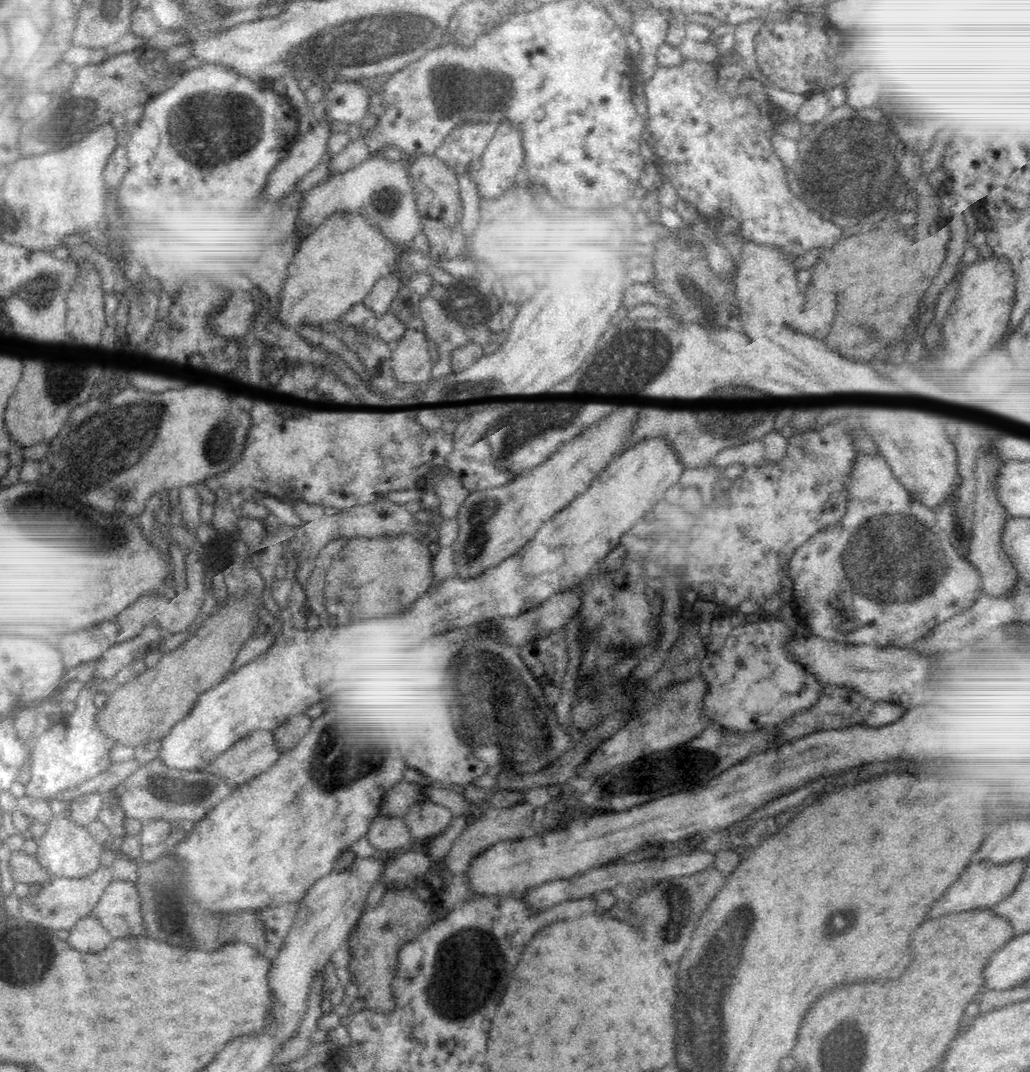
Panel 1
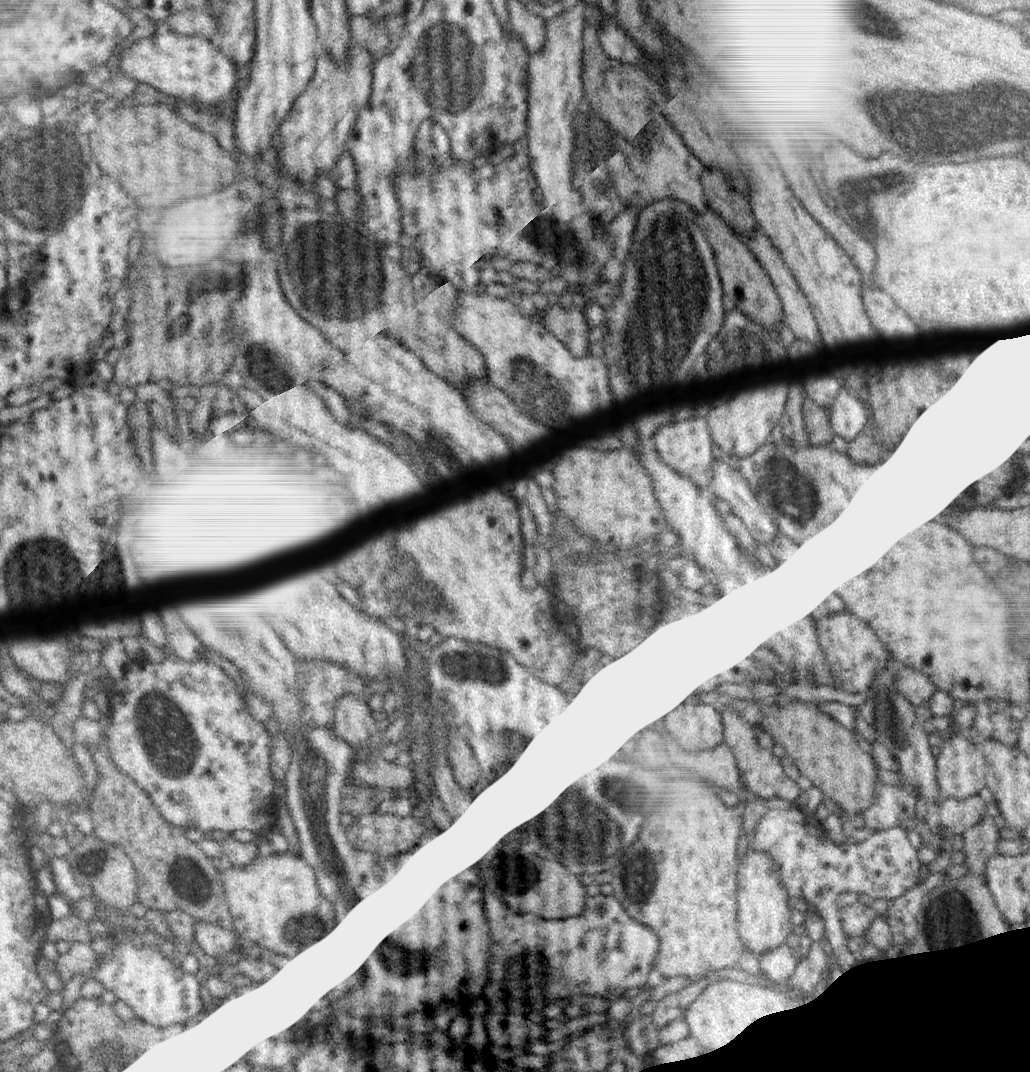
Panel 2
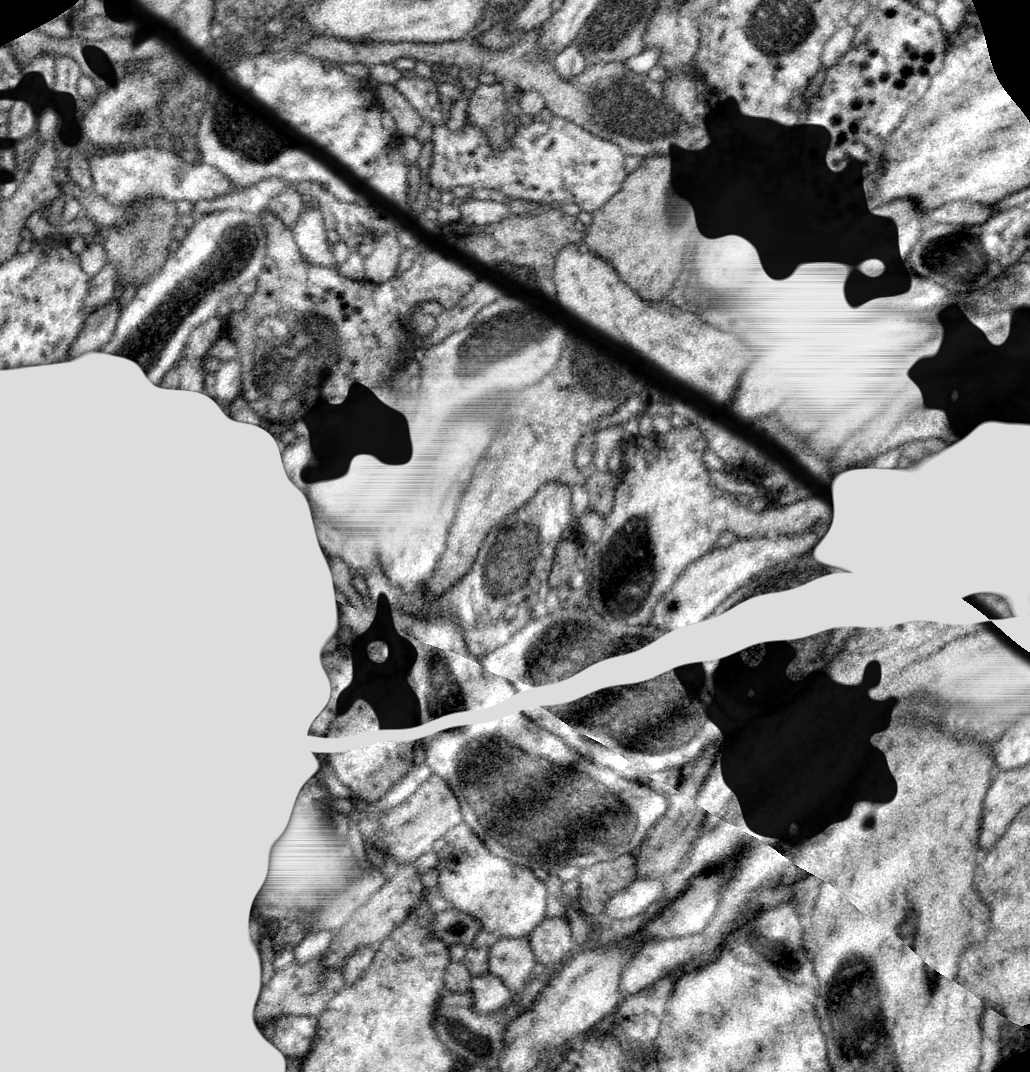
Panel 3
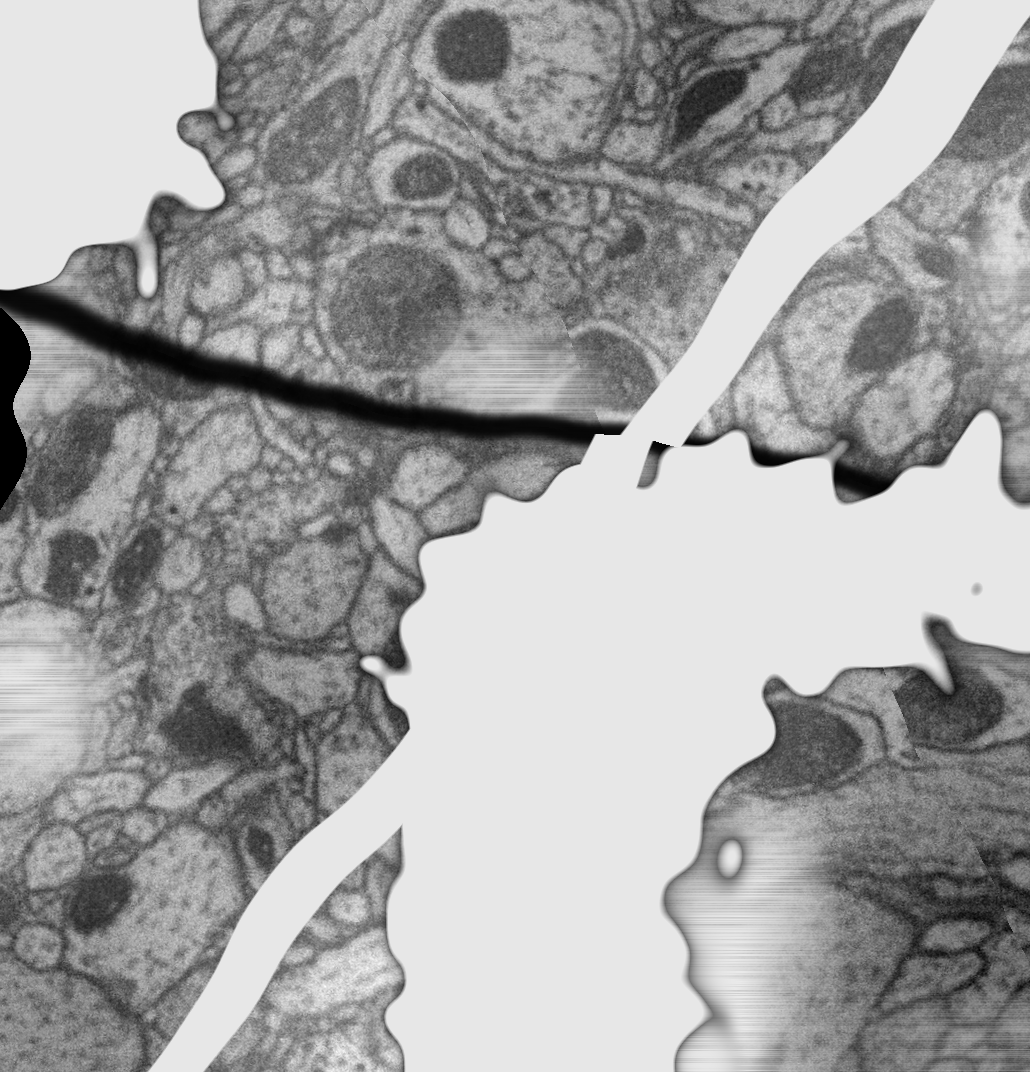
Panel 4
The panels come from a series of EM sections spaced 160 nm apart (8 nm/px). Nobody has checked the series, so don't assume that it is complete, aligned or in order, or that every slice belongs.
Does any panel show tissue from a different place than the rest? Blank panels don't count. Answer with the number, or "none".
none

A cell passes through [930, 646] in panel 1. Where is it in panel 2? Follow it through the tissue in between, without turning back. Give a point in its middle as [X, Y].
[531, 29]

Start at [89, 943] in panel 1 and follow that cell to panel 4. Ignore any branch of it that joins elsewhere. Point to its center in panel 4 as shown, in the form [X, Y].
[40, 947]

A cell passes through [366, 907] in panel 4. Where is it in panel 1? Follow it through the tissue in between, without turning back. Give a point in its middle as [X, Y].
[388, 834]

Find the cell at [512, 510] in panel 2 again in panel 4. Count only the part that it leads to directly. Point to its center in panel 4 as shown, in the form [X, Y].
[228, 443]

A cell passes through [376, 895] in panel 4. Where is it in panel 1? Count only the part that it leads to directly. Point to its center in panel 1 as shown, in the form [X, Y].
[426, 819]

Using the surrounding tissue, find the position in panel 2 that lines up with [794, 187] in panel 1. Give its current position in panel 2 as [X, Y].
[59, 231]

